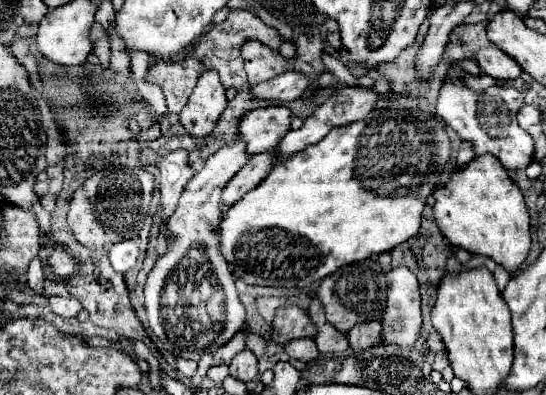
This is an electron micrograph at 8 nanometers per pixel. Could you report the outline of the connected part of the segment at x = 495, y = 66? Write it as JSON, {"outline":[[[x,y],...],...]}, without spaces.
{"outline":[[[486,47],[474,53],[474,61],[478,63],[480,71],[494,77],[494,79],[516,79],[522,75],[522,69],[516,61],[512,61],[512,57],[508,57],[506,53],[502,53],[498,47]]]}

